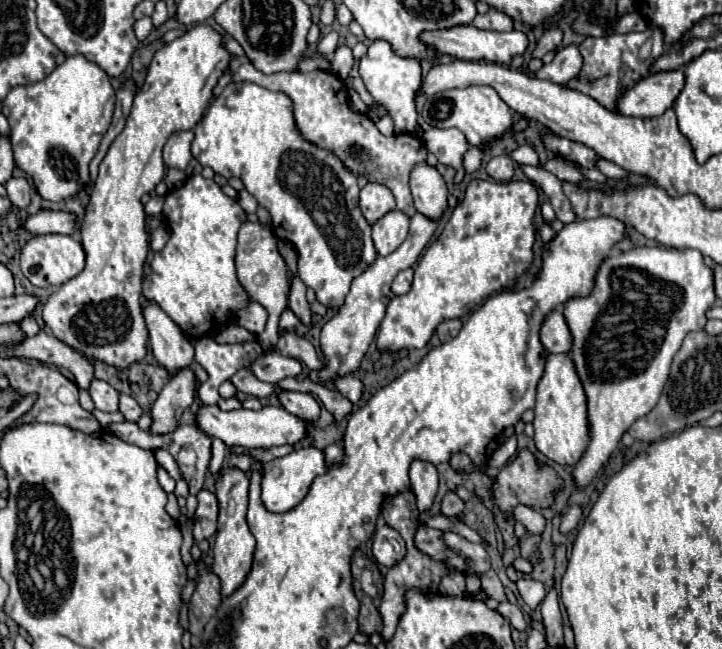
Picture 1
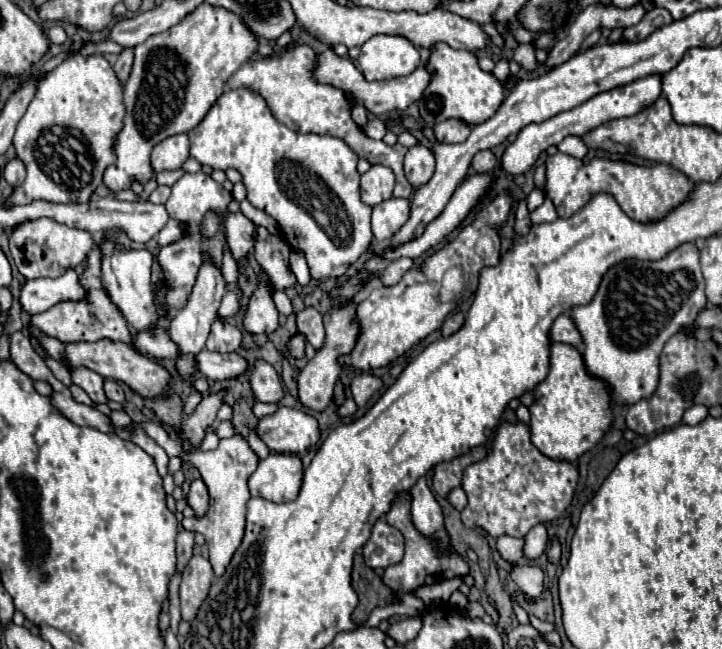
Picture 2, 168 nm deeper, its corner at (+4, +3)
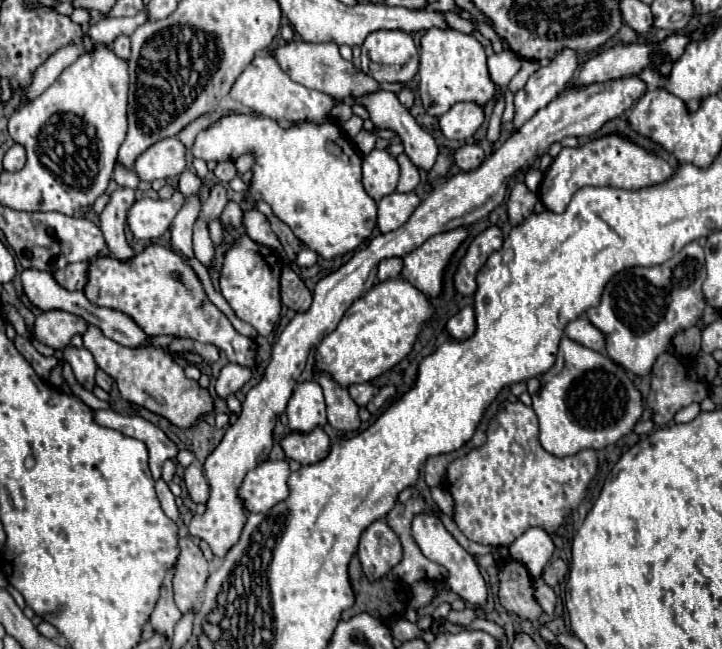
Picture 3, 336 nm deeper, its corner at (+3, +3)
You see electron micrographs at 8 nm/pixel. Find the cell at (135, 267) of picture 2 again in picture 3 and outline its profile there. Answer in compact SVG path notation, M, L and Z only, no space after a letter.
M117 189L109 195L109 203L105 205L101 219L101 231L105 235L109 255L111 257L133 257L133 249L125 241L125 217L129 207L135 203L135 191L133 189Z

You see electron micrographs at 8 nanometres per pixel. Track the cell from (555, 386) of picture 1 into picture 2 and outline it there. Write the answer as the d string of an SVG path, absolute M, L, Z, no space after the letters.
M554 343L550 347L550 371L548 377L534 389L534 403L530 407L530 431L532 431L532 443L540 453L544 453L550 459L556 461L576 461L582 453L590 451L604 435L604 431L612 423L612 399L610 389L604 381L594 379L586 373L582 355L566 343Z

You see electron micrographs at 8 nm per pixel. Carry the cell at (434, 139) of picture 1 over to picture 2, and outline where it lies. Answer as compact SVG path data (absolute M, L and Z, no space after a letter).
M442 121L434 127L436 143L460 143L468 137L470 127L460 121Z

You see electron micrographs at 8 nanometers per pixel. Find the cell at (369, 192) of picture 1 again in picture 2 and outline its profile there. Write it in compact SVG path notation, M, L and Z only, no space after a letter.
M372 165L360 179L362 201L368 207L374 207L392 197L394 173L384 165Z

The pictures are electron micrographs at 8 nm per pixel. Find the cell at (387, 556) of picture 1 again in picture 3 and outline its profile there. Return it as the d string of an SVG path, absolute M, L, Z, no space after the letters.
M379 519L363 531L357 555L367 579L377 581L401 561L403 551L393 529L385 523L385 519Z

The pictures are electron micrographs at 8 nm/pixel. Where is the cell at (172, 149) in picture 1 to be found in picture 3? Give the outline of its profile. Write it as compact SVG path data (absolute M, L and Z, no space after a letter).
M161 139L137 157L133 169L147 183L181 175L185 169L185 151L177 139Z

